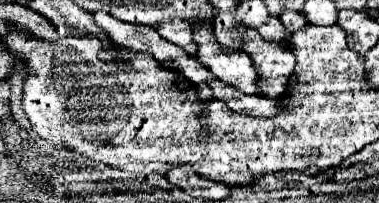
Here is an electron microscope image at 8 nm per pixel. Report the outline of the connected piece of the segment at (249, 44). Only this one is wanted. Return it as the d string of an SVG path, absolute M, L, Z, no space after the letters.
M242 24L238 26L238 32L242 34L242 50L252 58L258 72L256 88L260 96L280 98L296 66L296 54L292 46L286 40L264 40L256 28L248 28Z

